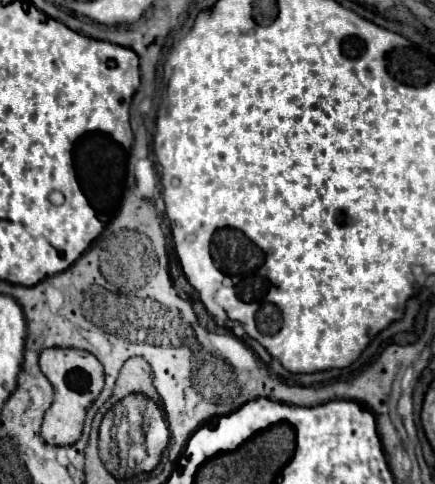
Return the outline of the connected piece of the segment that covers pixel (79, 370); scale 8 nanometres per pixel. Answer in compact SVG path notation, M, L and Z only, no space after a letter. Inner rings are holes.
M53 347L53 349L45 349L41 353L39 367L55 389L53 405L49 407L49 411L45 413L45 419L43 419L41 437L49 445L71 445L81 437L87 407L97 399L97 395L103 389L103 365L89 351Z

